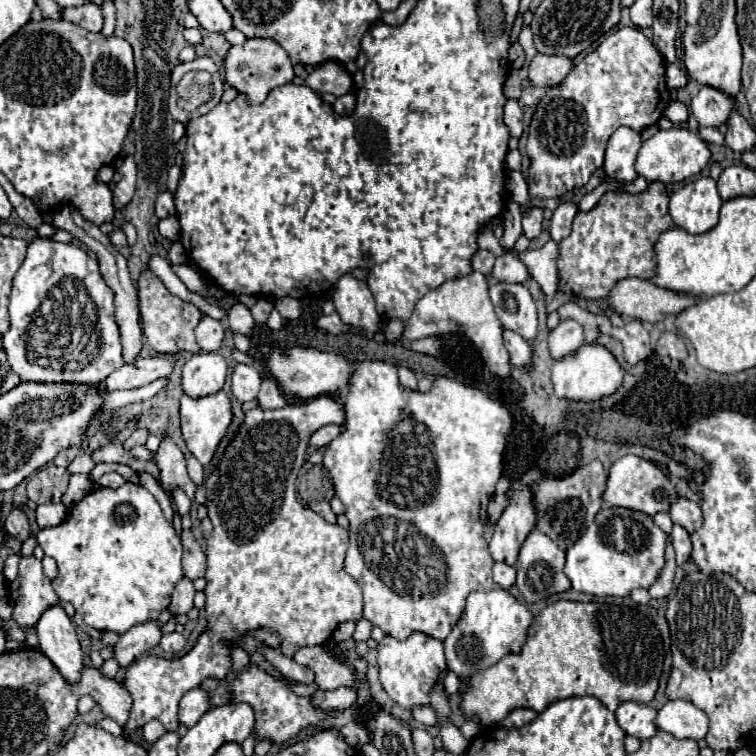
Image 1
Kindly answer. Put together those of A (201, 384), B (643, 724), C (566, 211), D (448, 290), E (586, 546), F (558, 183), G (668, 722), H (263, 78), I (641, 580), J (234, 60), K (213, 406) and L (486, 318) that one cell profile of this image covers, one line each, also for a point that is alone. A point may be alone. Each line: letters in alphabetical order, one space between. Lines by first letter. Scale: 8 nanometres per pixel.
A
B
C
D L
E I
F
G
H J
K

